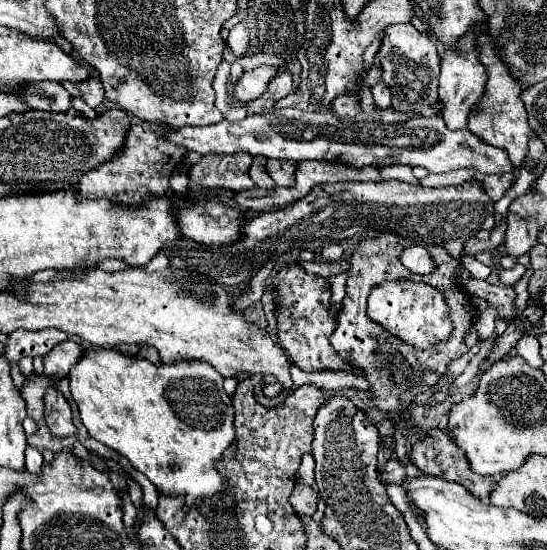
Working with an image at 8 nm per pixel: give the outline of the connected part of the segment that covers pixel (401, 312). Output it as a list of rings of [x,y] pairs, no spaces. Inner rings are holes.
[[[386,280],[378,284],[368,297],[367,316],[420,350],[444,342],[454,332],[454,324],[450,320],[450,308],[446,306],[444,292],[424,282]]]

